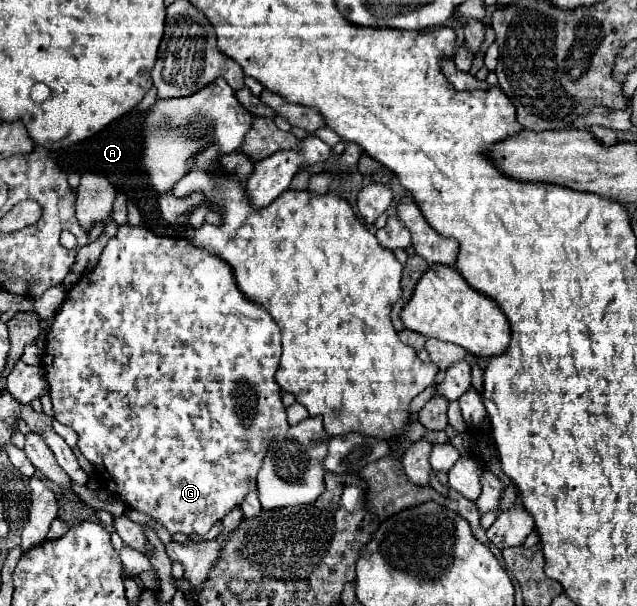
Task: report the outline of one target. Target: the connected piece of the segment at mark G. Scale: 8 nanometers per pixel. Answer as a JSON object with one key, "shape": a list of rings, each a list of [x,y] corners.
{"shape":[[[129,224],[119,226],[119,232],[107,242],[101,252],[99,264],[93,272],[83,274],[81,280],[67,292],[63,306],[59,308],[51,330],[47,334],[47,350],[41,360],[49,382],[49,396],[53,402],[55,420],[73,428],[79,436],[77,448],[95,466],[97,478],[103,486],[111,488],[129,508],[149,514],[161,522],[169,534],[197,534],[203,536],[217,520],[237,508],[243,496],[255,490],[255,478],[261,462],[267,454],[273,436],[283,434],[287,424],[285,406],[281,402],[281,388],[275,382],[275,370],[281,358],[281,330],[273,322],[267,310],[247,300],[235,284],[229,264],[221,258],[193,246],[185,238],[165,238],[153,234],[149,228],[133,228]]]}

